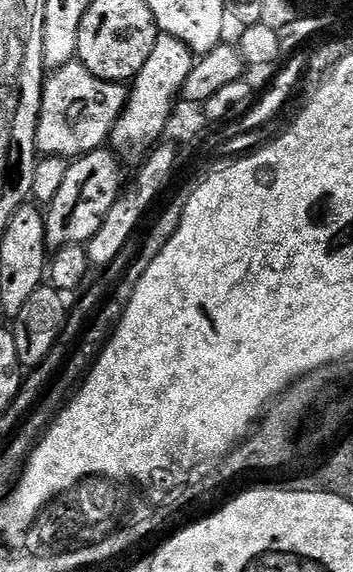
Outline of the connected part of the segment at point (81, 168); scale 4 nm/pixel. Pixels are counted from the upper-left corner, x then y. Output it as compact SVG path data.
M98 149L70 162L59 193L55 193L44 212L46 248L56 249L72 243L85 245L95 237L95 233L99 233L99 225L103 225L111 205L123 190L123 179L121 183L113 159L115 155L112 150Z

